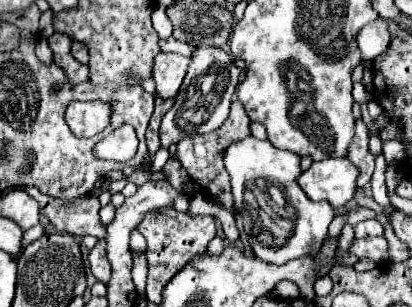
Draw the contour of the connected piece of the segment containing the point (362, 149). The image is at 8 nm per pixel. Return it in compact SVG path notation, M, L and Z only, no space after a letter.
M356 119L356 135L354 135L354 141L350 145L348 159L359 169L357 188L362 189L374 173L374 157L368 151L368 129L366 129L362 119Z

